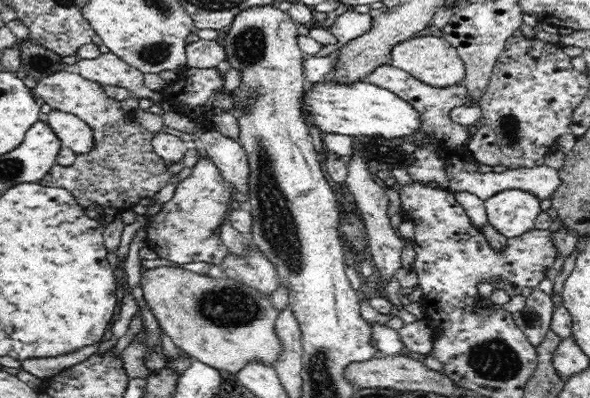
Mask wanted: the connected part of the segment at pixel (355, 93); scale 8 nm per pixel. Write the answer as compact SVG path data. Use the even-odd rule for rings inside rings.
M327 79L306 86L300 98L306 122L317 126L323 135L376 136L388 139L408 137L420 127L419 112L406 100L366 80L338 82Z

